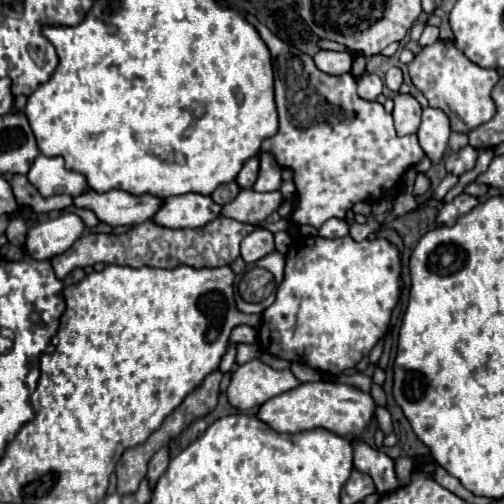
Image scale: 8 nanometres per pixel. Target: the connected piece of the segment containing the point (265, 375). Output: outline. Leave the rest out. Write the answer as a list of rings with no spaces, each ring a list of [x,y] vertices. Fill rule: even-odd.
[[[259,358],[239,366],[227,388],[229,402],[239,410],[251,410],[265,404],[269,398],[297,388],[301,382],[291,370],[275,370]]]

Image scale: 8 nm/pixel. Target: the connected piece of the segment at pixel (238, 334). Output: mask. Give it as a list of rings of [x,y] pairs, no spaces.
[[[237,326],[231,334],[231,342],[235,342],[235,344],[241,344],[241,342],[257,344],[257,338],[259,338],[259,332],[251,326]]]

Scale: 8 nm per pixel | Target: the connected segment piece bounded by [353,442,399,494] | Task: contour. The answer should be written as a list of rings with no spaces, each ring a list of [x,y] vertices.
[[[355,442],[353,446],[355,446],[355,468],[373,478],[379,494],[393,492],[399,486],[395,476],[395,462],[383,452],[367,446],[365,442]]]

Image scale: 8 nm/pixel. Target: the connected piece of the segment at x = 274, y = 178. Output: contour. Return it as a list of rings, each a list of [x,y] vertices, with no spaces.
[[[261,154],[261,168],[259,168],[259,178],[253,184],[255,192],[273,192],[281,188],[281,168],[277,166],[275,158],[271,154]]]

